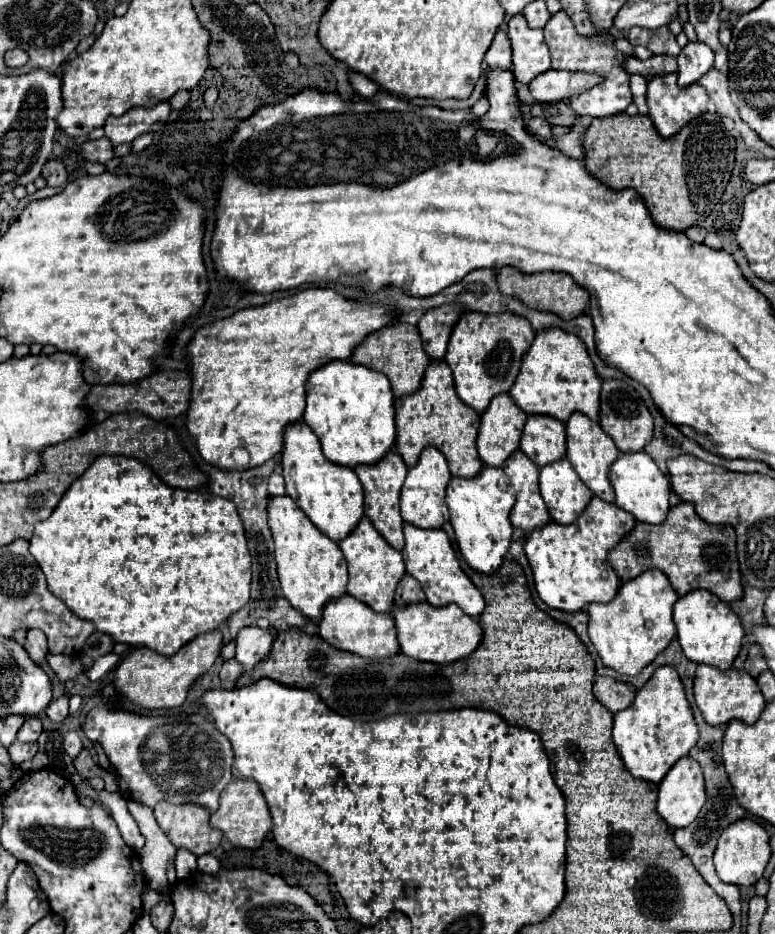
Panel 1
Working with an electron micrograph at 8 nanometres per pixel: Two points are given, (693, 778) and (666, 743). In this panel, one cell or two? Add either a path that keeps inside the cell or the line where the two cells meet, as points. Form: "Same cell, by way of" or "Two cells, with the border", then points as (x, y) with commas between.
Two cells, with the border (659, 785), (664, 776), (670, 771), (670, 768), (680, 758), (689, 755)

